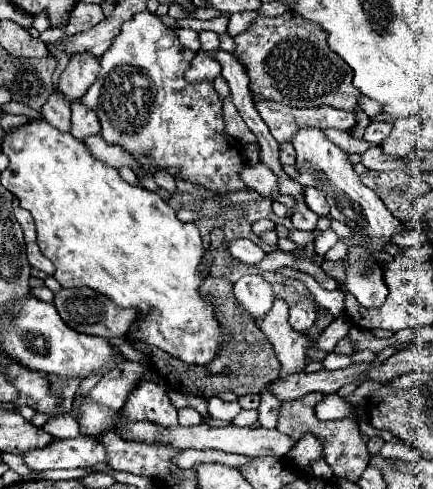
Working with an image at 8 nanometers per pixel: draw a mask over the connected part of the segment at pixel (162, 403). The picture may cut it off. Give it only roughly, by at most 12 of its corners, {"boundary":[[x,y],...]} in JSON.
{"boundary":[[149,379],[129,393],[121,419],[177,427],[177,409]]}

